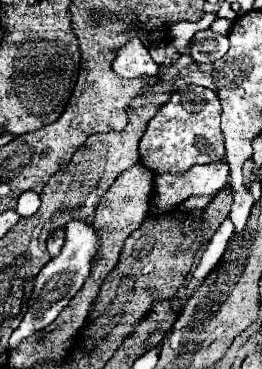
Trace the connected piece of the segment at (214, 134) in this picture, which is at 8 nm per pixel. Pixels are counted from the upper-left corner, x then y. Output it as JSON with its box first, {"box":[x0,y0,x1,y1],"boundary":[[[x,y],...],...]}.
{"box":[140,85,224,177],"boundary":[[[200,85],[178,87],[154,119],[150,119],[140,139],[140,161],[154,177],[164,173],[182,175],[192,165],[220,161],[224,157],[224,133],[220,129],[220,99],[214,91]]]}

